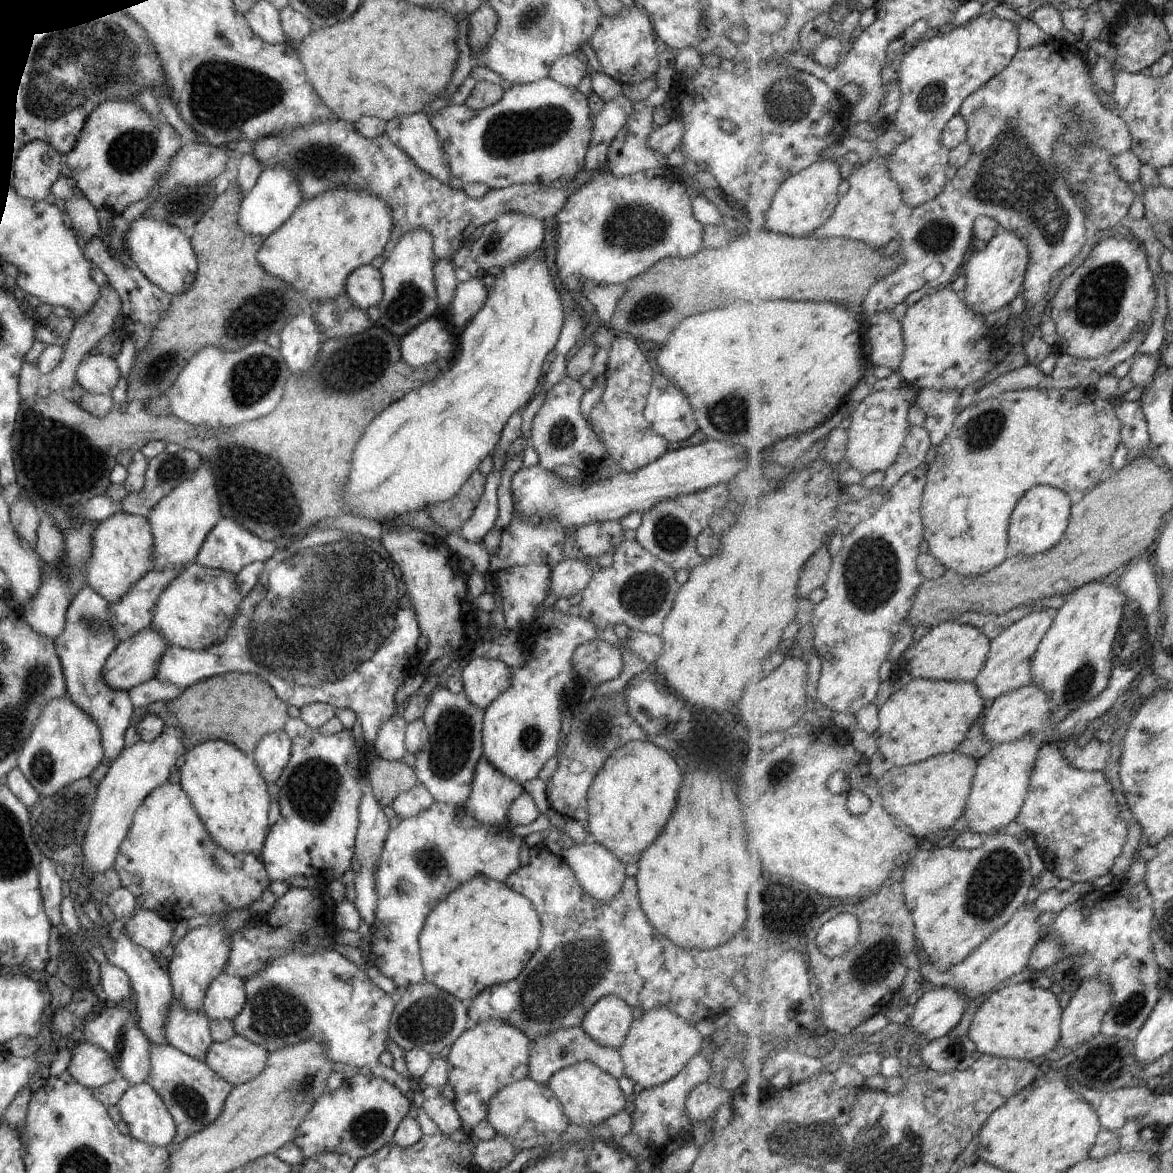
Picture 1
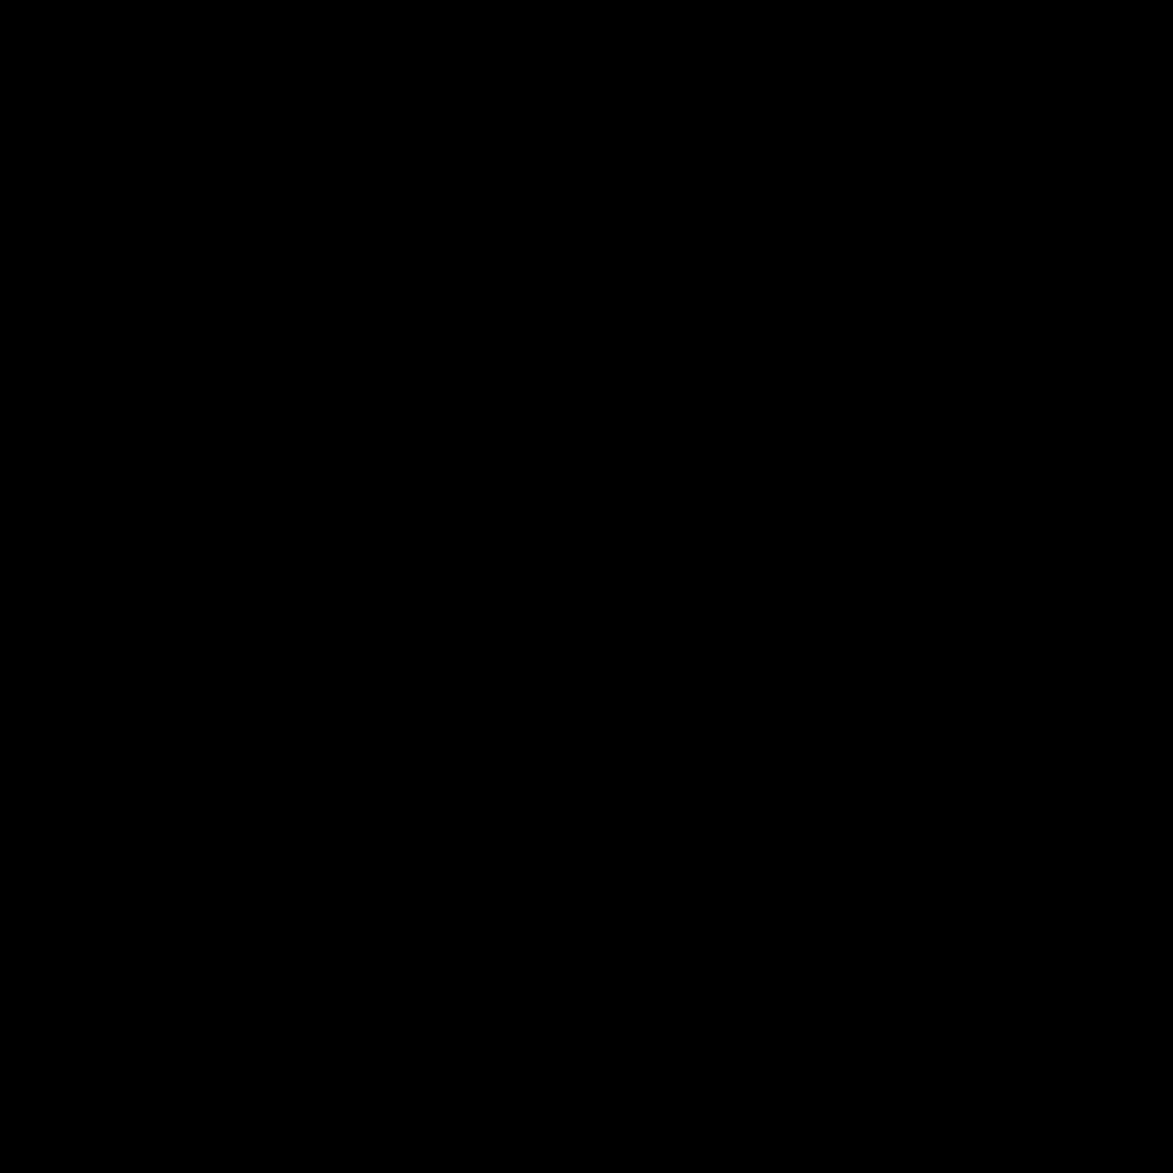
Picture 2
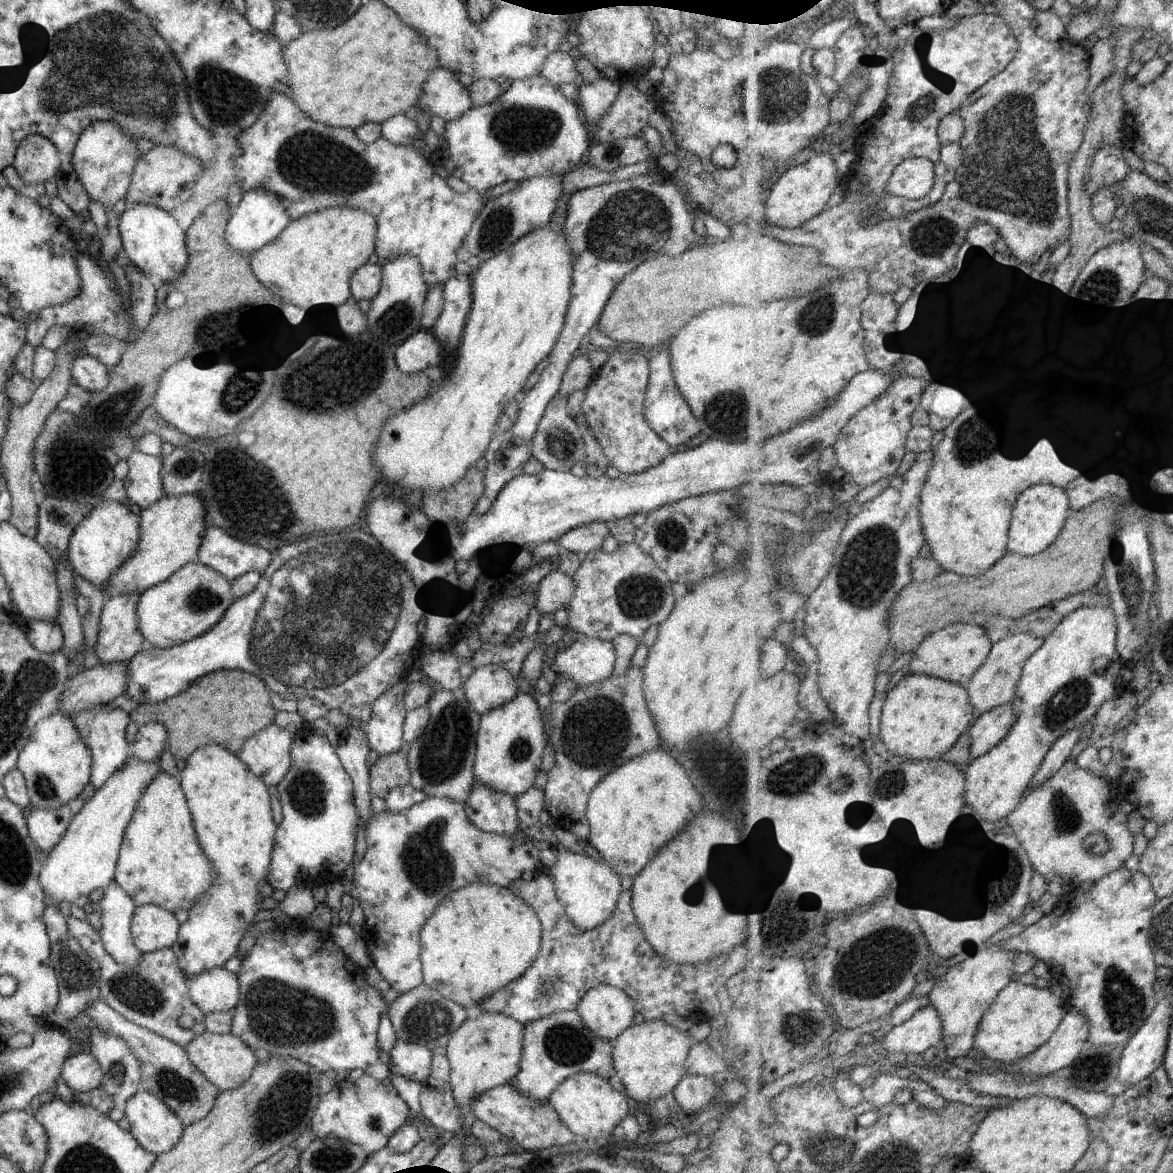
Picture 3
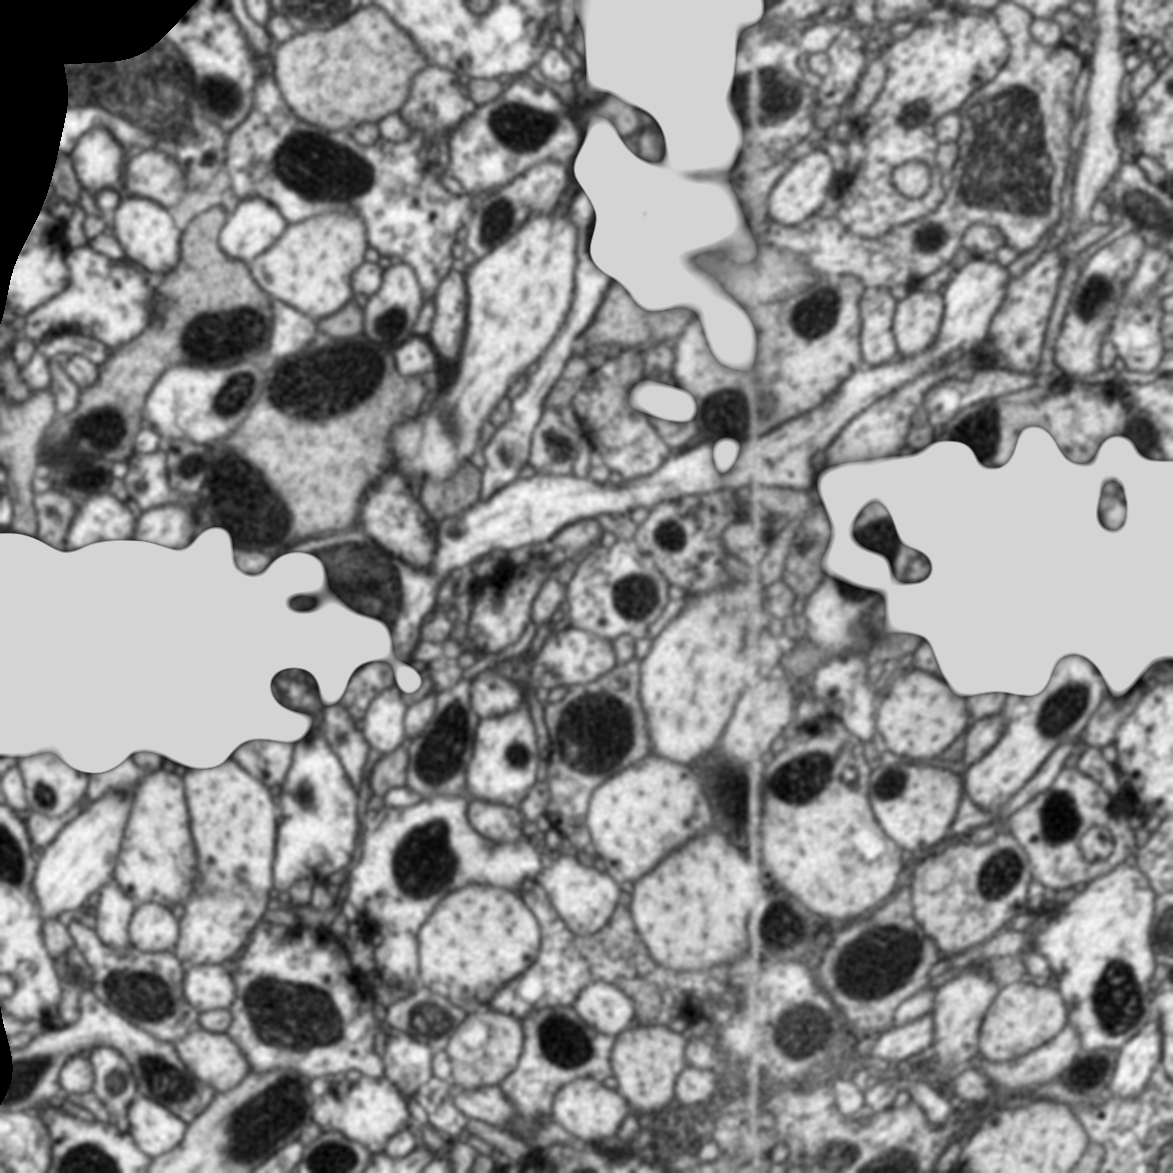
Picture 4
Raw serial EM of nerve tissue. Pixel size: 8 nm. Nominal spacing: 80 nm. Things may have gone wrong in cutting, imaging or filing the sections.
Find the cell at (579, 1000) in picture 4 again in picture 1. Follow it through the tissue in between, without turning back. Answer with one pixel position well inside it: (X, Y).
(606, 1022)

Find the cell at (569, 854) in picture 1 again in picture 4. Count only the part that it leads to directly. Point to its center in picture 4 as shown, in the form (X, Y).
(585, 898)

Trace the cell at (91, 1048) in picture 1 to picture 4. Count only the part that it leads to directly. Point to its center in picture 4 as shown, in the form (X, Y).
(76, 1075)

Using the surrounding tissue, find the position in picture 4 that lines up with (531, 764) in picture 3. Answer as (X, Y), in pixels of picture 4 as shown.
(531, 764)

